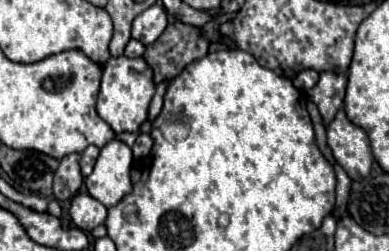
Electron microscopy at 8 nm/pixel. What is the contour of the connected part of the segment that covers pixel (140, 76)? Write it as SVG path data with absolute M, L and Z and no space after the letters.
M111 57L103 65L103 79L101 91L97 97L97 113L99 117L115 131L115 133L139 133L139 127L147 121L147 109L155 95L153 71L145 63L143 57L129 59L129 57Z

